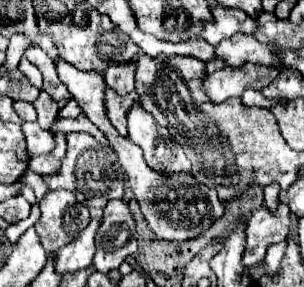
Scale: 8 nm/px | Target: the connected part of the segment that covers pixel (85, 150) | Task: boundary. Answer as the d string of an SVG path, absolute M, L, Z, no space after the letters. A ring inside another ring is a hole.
M81 132L67 134L67 156L63 158L63 166L55 176L43 176L49 188L65 188L71 190L87 208L103 208L113 198L123 198L125 190L125 174L117 162L117 156L107 146L101 146L93 136Z

